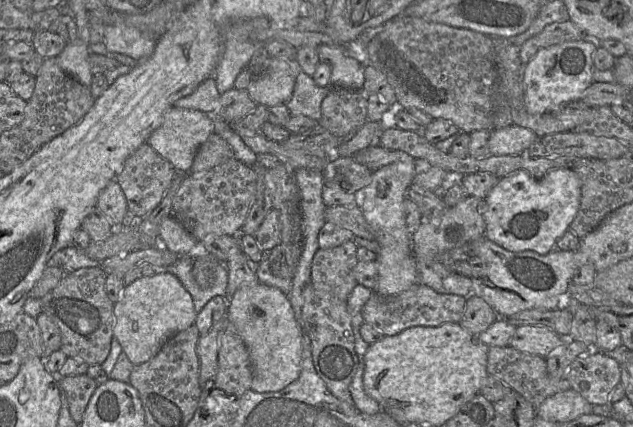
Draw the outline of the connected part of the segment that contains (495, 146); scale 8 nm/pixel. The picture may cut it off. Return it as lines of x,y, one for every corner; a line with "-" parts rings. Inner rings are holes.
515,124
491,130
490,153
494,155
518,155
536,142
538,138
539,136
532,130

